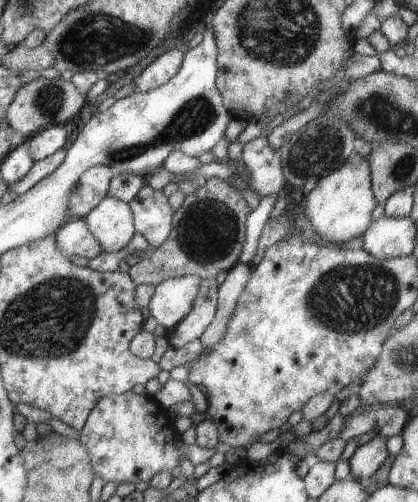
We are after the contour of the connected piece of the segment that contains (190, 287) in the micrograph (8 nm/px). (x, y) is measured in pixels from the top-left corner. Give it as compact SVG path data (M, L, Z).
M197 275L168 278L155 286L148 308L167 331L174 329L192 309L202 278Z

